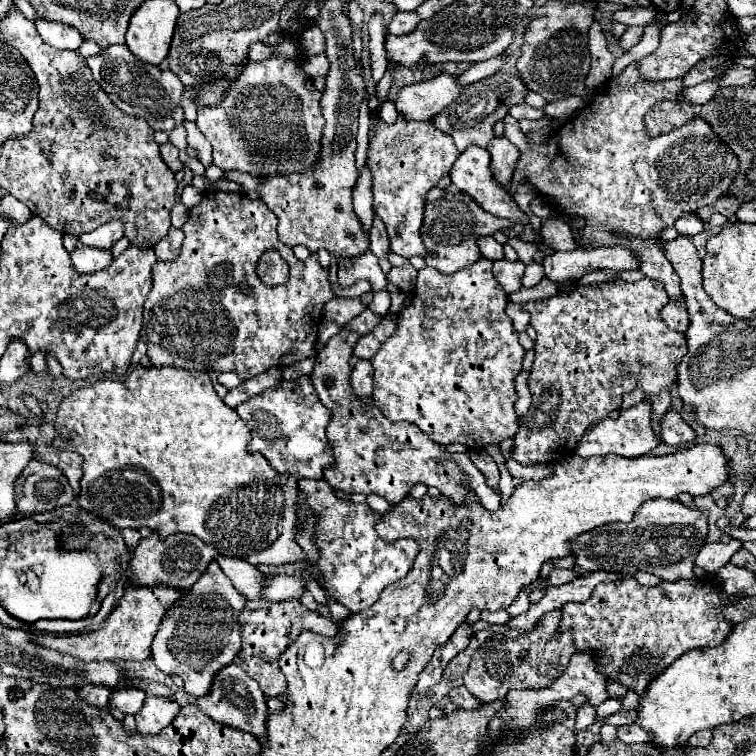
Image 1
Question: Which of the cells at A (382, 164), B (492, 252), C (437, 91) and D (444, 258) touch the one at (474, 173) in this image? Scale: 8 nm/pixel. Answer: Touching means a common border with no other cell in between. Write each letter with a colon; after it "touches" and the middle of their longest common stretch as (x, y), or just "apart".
A: touches (452, 164)
B: apart
C: apart
D: touches (485, 210)

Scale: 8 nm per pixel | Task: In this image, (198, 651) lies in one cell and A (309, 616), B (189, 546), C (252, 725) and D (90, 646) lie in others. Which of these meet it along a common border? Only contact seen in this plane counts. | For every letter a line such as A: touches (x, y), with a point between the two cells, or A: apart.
A: touches (240, 630)
B: touches (200, 575)
C: touches (212, 680)
D: touches (161, 620)

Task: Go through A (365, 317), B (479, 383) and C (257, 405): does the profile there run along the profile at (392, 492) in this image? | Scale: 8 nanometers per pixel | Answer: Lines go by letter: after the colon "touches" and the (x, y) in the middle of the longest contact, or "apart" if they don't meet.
A: touches (353, 330)
B: touches (406, 421)
C: touches (328, 423)

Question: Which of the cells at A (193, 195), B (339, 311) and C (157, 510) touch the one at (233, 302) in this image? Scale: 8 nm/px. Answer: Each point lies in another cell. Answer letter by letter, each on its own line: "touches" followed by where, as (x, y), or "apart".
A: touches (198, 203)
B: touches (324, 305)
C: touches (180, 368)

